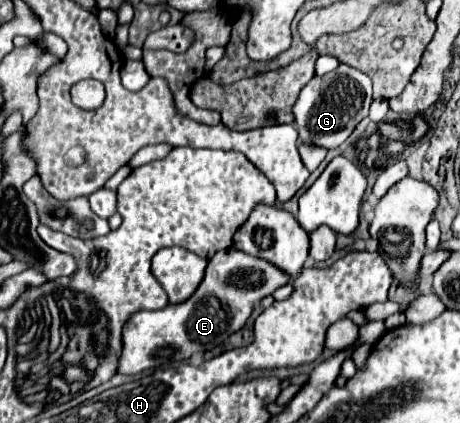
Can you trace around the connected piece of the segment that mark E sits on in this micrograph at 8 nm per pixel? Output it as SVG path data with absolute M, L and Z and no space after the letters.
M225 249L223 253L215 253L207 265L203 283L183 305L167 305L161 311L137 311L129 317L121 335L123 351L117 371L137 375L147 369L175 365L175 355L177 363L183 363L193 353L221 345L245 325L255 303L289 281L291 277L287 277L287 273L279 273L279 269L267 265L267 261L259 261L243 251Z

